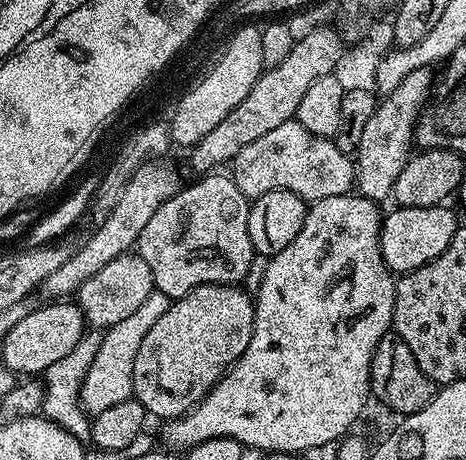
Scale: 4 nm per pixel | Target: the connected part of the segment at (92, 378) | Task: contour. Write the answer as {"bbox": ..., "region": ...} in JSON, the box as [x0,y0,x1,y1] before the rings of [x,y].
{"bbox":[81,290,171,417],"region":[[[154,290],[148,293],[148,301],[144,301],[144,305],[136,309],[136,313],[131,313],[125,321],[120,321],[120,325],[112,325],[105,332],[103,343],[81,387],[81,407],[88,416],[93,417],[104,413],[104,409],[109,409],[110,406],[133,396],[132,365],[136,365],[136,352],[144,342],[148,329],[156,325],[156,321],[168,310],[171,302],[167,295]]]}

